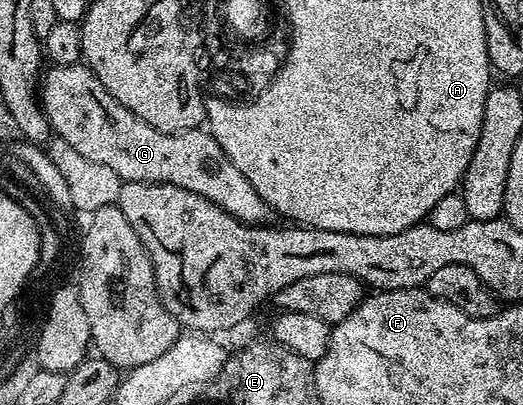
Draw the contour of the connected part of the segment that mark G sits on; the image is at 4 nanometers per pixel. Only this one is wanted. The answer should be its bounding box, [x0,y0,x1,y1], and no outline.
[39,63,274,226]

